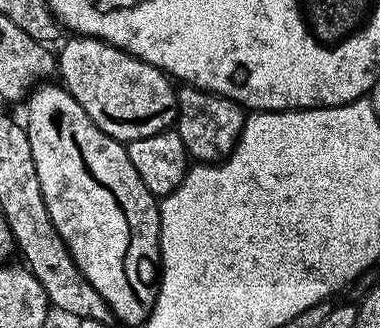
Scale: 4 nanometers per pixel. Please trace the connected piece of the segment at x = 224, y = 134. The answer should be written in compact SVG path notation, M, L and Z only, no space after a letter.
M182 86L177 89L177 94L176 130L180 134L180 142L184 142L187 156L191 161L203 164L218 164L225 160L234 152L234 145L238 143L238 135L242 133L247 118L242 105L202 88Z

